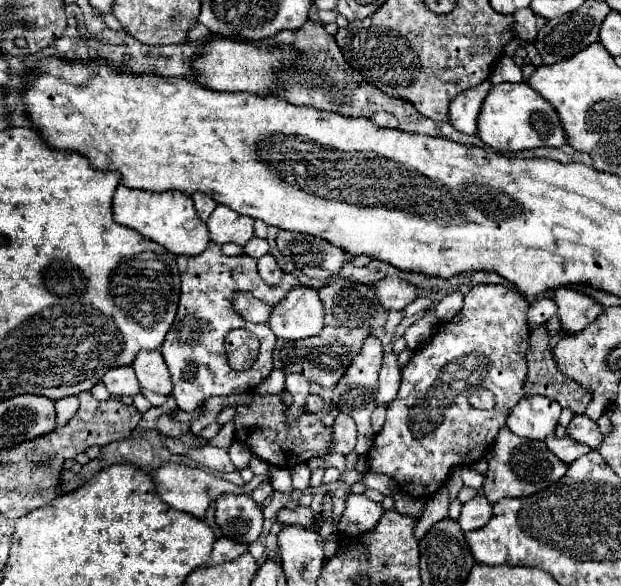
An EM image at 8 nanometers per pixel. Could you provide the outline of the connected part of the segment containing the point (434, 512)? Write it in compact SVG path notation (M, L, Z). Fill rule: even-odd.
M442 486L426 504L424 512L420 514L420 518L414 524L414 538L420 540L428 528L432 528L436 524L436 520L446 518L448 516L448 506L450 506L450 494L448 488Z

